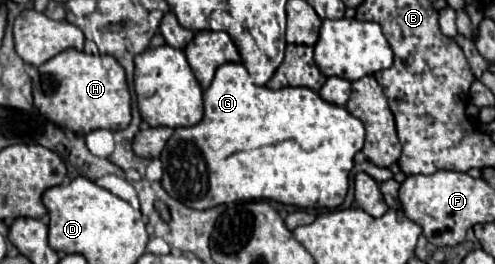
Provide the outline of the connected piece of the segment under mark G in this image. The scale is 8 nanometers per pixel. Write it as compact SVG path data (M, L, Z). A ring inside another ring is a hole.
M224 63L218 71L216 77L212 81L212 85L204 91L204 117L198 125L192 127L180 127L174 131L172 139L168 141L168 147L162 151L160 161L164 165L164 177L162 177L162 187L166 189L168 195L172 195L174 199L180 199L186 207L192 209L210 209L216 205L224 205L224 203L234 203L234 201L258 201L258 199L268 199L268 201L278 201L284 205L296 205L302 209L318 209L318 207L326 207L326 209L336 209L342 205L346 193L348 193L348 185L350 185L350 171L354 167L354 155L362 149L364 145L364 125L360 119L356 119L352 113L348 113L346 107L340 105L332 105L326 103L316 91L308 89L308 87L284 87L278 91L272 91L268 87L258 87L252 83L246 67L242 63Z

